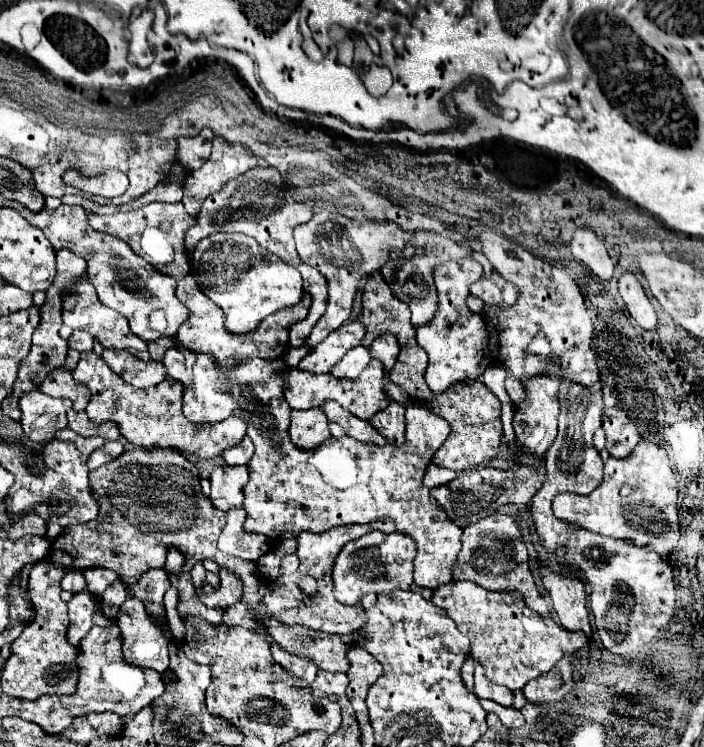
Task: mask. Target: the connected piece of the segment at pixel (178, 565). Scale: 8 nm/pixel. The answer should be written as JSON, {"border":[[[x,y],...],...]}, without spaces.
{"border":[[[176,547],[170,549],[168,561],[166,561],[166,571],[168,571],[168,573],[180,573],[180,571],[182,571],[182,565],[184,565],[182,553],[180,553]]]}

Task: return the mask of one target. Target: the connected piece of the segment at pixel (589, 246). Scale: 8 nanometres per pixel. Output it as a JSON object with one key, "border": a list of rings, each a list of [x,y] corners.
{"border":[[[578,229],[570,241],[570,249],[574,253],[574,259],[590,267],[594,275],[598,275],[604,281],[612,279],[614,263],[604,243],[590,229]]]}

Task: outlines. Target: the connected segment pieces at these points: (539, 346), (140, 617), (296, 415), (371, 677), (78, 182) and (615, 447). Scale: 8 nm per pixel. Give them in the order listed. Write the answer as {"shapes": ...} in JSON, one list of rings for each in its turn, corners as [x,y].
{"shapes":[[[[542,335],[536,337],[536,339],[526,347],[526,353],[538,353],[538,355],[546,357],[546,355],[548,355],[548,343],[546,343],[546,339],[544,339]]],[[[126,599],[118,611],[118,625],[122,627],[124,661],[136,667],[150,668],[163,674],[169,669],[166,639],[158,625],[146,615],[138,599]]],[[[306,409],[306,411],[292,411],[290,423],[290,439],[300,449],[316,449],[324,441],[328,441],[330,429],[328,419],[322,409]]],[[[350,643],[346,657],[350,661],[350,669],[346,673],[350,679],[350,685],[348,685],[346,693],[356,711],[358,725],[364,727],[364,725],[368,725],[368,709],[364,703],[366,691],[382,675],[382,665],[366,649],[362,649],[360,645],[354,645],[354,643]]],[[[66,169],[62,179],[80,191],[88,191],[92,195],[102,197],[118,197],[128,189],[128,177],[118,169],[108,169],[94,177],[86,177],[76,169]]],[[[612,407],[604,409],[602,429],[606,431],[606,449],[612,457],[628,457],[642,441],[642,435],[626,411]]]]}

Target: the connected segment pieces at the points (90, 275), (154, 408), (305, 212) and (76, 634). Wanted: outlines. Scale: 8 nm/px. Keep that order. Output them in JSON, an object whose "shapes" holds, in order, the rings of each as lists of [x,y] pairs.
{"shapes":[[[[60,205],[58,209],[42,209],[32,213],[26,209],[26,221],[44,231],[46,239],[56,251],[70,249],[86,261],[86,279],[98,291],[100,301],[116,309],[130,323],[130,329],[144,341],[158,337],[174,337],[182,321],[188,317],[188,309],[174,295],[176,281],[168,275],[158,273],[148,261],[138,257],[130,245],[114,235],[98,233],[88,225],[86,213],[80,205]]],[[[94,351],[80,355],[80,363],[76,365],[72,377],[76,383],[82,383],[92,391],[92,399],[86,407],[86,415],[90,417],[90,421],[118,423],[122,437],[126,437],[132,445],[140,449],[170,447],[170,449],[180,449],[210,459],[210,457],[218,457],[224,449],[238,445],[246,435],[244,421],[240,421],[240,417],[228,417],[226,421],[214,425],[186,421],[182,413],[180,381],[166,379],[150,389],[134,389],[132,385],[126,385],[116,373],[112,373],[112,369],[104,363],[104,359],[100,359]]],[[[256,167],[250,169],[248,173],[244,173],[242,177],[238,177],[236,181],[228,183],[222,191],[212,193],[206,203],[202,205],[200,213],[198,213],[198,221],[194,227],[190,227],[186,231],[184,243],[186,243],[186,251],[192,253],[192,249],[196,247],[196,243],[212,233],[244,233],[254,237],[262,249],[266,249],[268,253],[274,253],[276,257],[280,257],[282,261],[286,261],[288,265],[300,265],[300,257],[296,253],[294,247],[294,239],[292,239],[292,231],[296,225],[310,221],[310,217],[314,215],[314,209],[310,203],[300,203],[294,201],[288,193],[282,189],[282,177],[274,167]]],[[[88,589],[82,593],[76,593],[68,601],[70,627],[68,627],[66,639],[70,641],[70,645],[78,647],[80,639],[92,629],[92,609],[96,609],[96,599],[92,601],[92,595]]]]}

